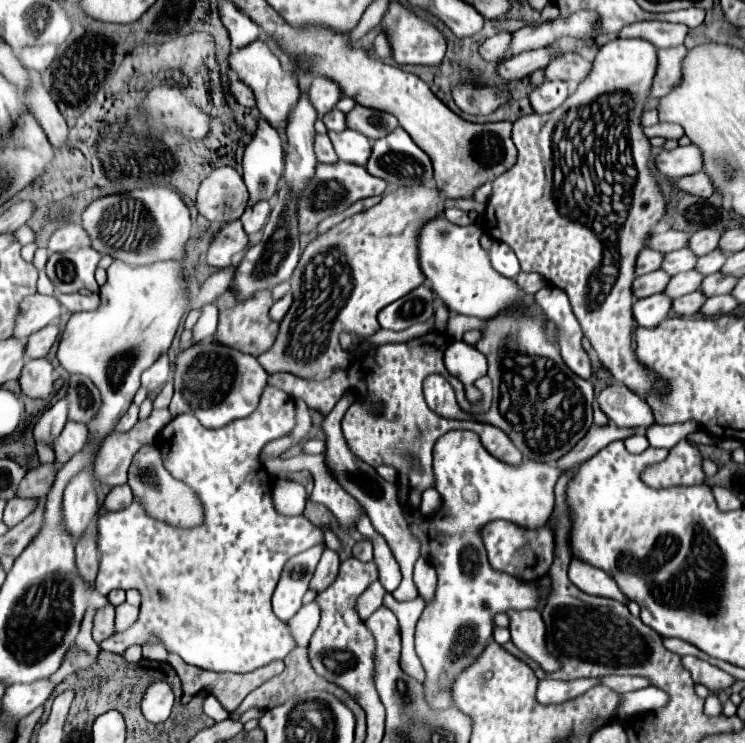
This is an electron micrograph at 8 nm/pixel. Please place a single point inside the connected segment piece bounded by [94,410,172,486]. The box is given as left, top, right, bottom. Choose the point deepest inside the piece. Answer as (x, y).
(111, 465)

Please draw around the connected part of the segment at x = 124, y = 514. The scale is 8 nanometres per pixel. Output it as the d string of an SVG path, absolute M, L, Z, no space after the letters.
M266 386L258 408L236 422L230 422L218 430L204 428L196 416L182 414L176 416L156 438L156 446L162 452L164 468L172 472L178 480L184 480L192 490L200 496L206 518L204 524L192 530L172 528L164 522L158 522L146 516L144 508L138 502L118 510L106 512L98 518L98 550L100 550L100 570L96 578L96 590L107 596L112 588L136 588L142 594L142 606L138 620L124 632L114 634L98 644L92 638L92 616L94 608L84 614L80 634L76 642L68 648L64 660L68 660L74 652L84 652L88 656L96 656L100 650L108 650L114 654L124 654L132 644L144 646L152 636L160 640L160 644L178 654L184 662L214 670L214 672L252 672L270 660L284 660L284 656L296 646L288 626L280 622L270 606L272 592L280 580L280 572L284 564L298 552L308 550L314 544L322 544L322 530L308 522L304 516L280 516L274 512L272 494L270 494L270 478L268 472L260 466L258 454L264 444L286 436L294 428L294 400L282 392L280 388Z

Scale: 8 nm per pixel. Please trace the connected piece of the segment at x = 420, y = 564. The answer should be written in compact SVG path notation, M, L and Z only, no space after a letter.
M418 560L414 566L414 584L420 592L420 596L426 598L426 602L432 600L434 590L436 590L436 570L432 564Z

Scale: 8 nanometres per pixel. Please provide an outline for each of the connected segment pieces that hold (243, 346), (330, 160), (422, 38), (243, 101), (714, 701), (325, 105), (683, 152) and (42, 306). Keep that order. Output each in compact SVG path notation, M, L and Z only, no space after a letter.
M228 288L224 294L216 298L216 304L218 304L218 328L212 336L214 342L252 356L260 356L274 346L278 336L278 322L270 320L268 316L270 306L274 304L270 290L256 292L256 296L250 296L248 300L236 300L236 292Z
M316 134L316 140L314 140L314 154L318 158L318 162L326 162L326 164L334 164L338 162L338 156L332 148L332 142L328 140L328 136L324 134Z
M390 2L386 14L382 16L382 30L390 42L392 58L398 64L440 64L446 52L446 38L442 32L424 18L418 18L412 10L398 2Z
M230 72L230 76L228 76L230 80L228 80L228 90L230 90L230 94L236 98L236 102L240 104L240 106L256 106L256 100L254 100L254 96L252 96L252 90L246 86L246 84L242 84L238 78L236 78L236 74L232 74Z
M708 696L708 698L704 700L704 712L706 712L708 716L718 716L718 714L722 714L722 702L720 702L720 698L718 698L718 696Z
M314 76L312 86L308 90L308 96L310 96L310 102L314 104L318 116L322 118L342 98L342 88L326 76Z
M690 144L690 146L678 146L674 150L662 150L656 160L654 160L656 168L660 174L668 176L668 178L680 178L680 176L688 176L692 172L700 172L702 170L702 156L700 150Z
M32 294L20 302L20 312L16 316L16 326L12 336L26 340L32 332L56 324L60 318L60 302L54 296Z

